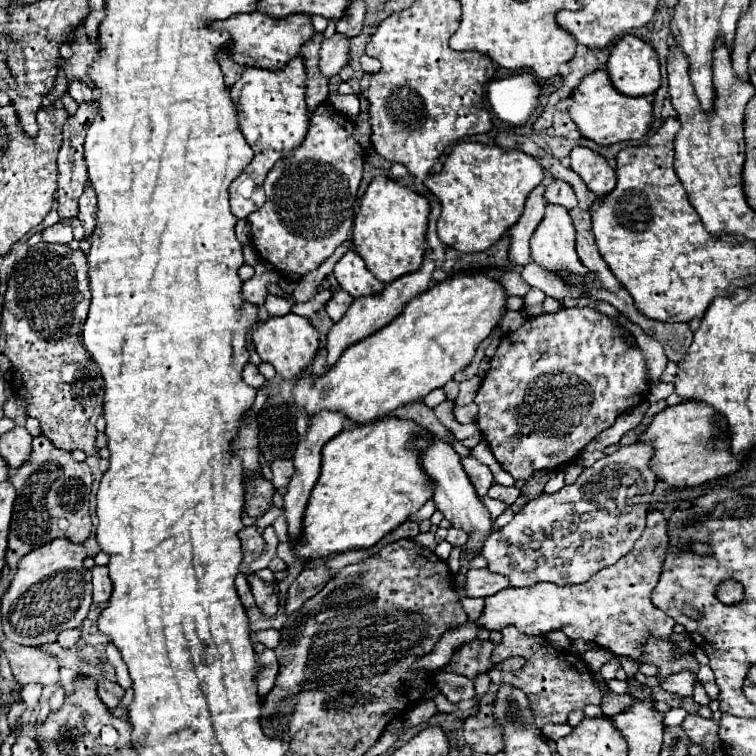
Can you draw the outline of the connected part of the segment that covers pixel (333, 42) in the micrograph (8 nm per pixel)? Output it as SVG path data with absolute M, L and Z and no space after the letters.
M335 34L333 38L323 40L319 50L319 70L325 78L339 74L339 70L347 64L349 42L351 40L347 40L343 34Z

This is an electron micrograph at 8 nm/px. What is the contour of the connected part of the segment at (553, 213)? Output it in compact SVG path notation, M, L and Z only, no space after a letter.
M547 204L545 218L539 224L539 228L535 230L533 238L531 238L531 258L535 260L535 264L545 268L547 272L559 274L563 278L563 282L567 286L577 288L581 292L581 296L589 298L589 292L585 290L585 282L583 282L583 278L589 274L589 270L581 264L581 260L579 260L579 256L575 252L575 228L571 224L569 212L563 210L563 206Z

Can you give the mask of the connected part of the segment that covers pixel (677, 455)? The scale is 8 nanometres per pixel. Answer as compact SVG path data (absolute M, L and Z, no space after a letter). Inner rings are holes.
M685 400L677 406L667 406L653 418L639 442L651 444L655 448L651 468L657 478L677 488L701 486L709 480L729 476L737 472L741 462L747 458L745 454L731 454L731 442L715 410L697 400Z

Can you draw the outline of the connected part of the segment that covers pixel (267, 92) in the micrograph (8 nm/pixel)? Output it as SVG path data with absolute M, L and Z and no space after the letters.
M293 58L283 70L269 72L263 68L247 68L243 76L231 86L231 98L239 108L239 126L253 148L255 158L245 168L245 172L231 184L231 212L237 218L247 218L247 214L259 210L265 202L263 180L273 164L285 158L293 148L297 148L309 128L307 104L305 104L305 66L303 58Z

